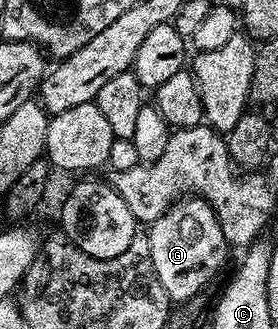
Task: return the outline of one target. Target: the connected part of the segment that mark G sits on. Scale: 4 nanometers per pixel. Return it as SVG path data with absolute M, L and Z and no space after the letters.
M202 197L182 198L164 212L154 224L148 225L151 246L151 266L155 266L157 281L170 301L184 302L200 293L204 284L225 264L227 245L213 207Z

